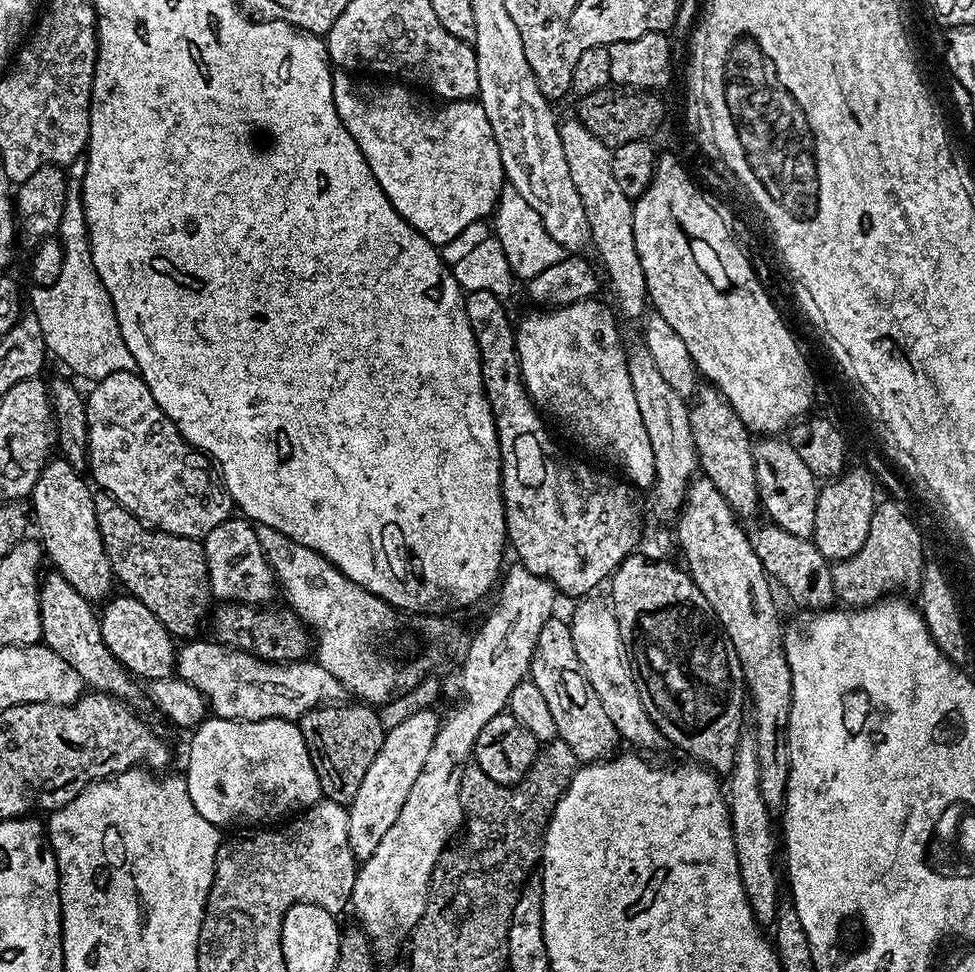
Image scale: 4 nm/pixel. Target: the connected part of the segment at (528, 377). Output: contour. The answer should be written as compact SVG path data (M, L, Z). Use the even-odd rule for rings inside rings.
M599 299L576 300L561 308L536 310L525 318L515 329L516 353L520 359L520 373L528 391L528 397L541 413L553 416L562 427L584 448L613 460L621 468L623 475L637 489L651 489L656 483L654 450L650 446L650 434L642 422L638 411L638 401L634 398L634 382L630 382L626 343L620 337L616 325L617 313L599 304Z

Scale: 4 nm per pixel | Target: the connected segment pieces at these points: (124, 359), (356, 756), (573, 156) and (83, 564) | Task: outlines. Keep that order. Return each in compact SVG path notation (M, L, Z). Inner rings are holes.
M69 167L66 175L68 193L58 233L60 249L64 252L62 270L56 280L47 285L48 300L36 300L33 304L31 301L30 308L38 318L38 326L42 326L45 349L51 355L53 352L73 372L73 377L81 376L95 382L115 372L131 372L136 363L130 350L126 350L126 342L122 342L122 330L118 330L110 294L106 294L106 286L102 278L98 278L98 270L94 270L94 258L90 258L88 223L80 185L84 178L83 167Z
M326 711L323 714L312 716L309 720L299 725L298 728L304 743L304 749L308 751L312 773L316 779L316 790L319 799L324 799L321 801L328 806L347 806L354 798L358 786L362 786L362 778L366 778L370 766L374 766L374 762L378 762L378 754L382 754L386 724L383 724L380 720L375 720L372 716L367 716L364 712L356 711Z
M578 118L572 120L561 119L559 121L560 137L562 138L562 151L566 153L566 166L570 166L570 179L574 182L574 190L578 190L578 198L582 198L582 210L586 210L586 222L590 226L592 235L590 244L600 255L600 262L604 266L603 275L612 279L612 290L616 294L616 302L620 306L619 311L628 316L645 315L649 307L648 287L646 286L646 274L642 270L642 258L638 258L638 246L634 246L634 214L632 206L634 201L623 192L614 178L614 166L612 165L612 149L608 148L594 134L590 134L588 127Z
M62 458L49 459L32 491L30 512L46 534L46 546L50 546L50 558L54 558L56 567L55 575L68 583L65 584L67 591L77 598L100 606L103 600L112 600L122 593L122 581L102 522L94 514L93 489L80 475L70 462Z

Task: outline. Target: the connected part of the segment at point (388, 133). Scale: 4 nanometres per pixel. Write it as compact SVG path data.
M336 70L332 74L332 93L334 94L334 106L338 110L338 118L342 118L342 126L346 126L346 130L350 130L350 138L354 138L354 142L358 142L358 150L362 150L362 154L366 158L366 162L370 166L370 170L374 174L374 178L378 182L378 186L382 186L382 190L386 194L386 198L394 206L394 210L398 210L398 214L411 226L414 230L418 230L418 234L422 234L422 238L426 238L432 244L443 246L451 240L456 240L471 224L476 224L479 220L484 220L493 215L496 210L496 203L500 197L501 188L505 187L506 177L504 167L502 166L502 154L498 150L498 142L494 138L494 130L490 130L490 118L486 118L486 110L475 99L470 100L450 100L447 102L432 102L436 104L427 104L423 100L423 95L415 96L411 87L405 86L400 82L376 82L380 84L371 84L371 79L357 78L353 73L347 70Z

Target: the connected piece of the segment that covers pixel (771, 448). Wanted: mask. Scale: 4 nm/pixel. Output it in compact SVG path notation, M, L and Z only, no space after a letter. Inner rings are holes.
M776 436L757 439L752 453L760 503L763 511L768 511L767 519L777 525L779 531L789 539L812 544L818 534L818 521L814 518L820 493L817 476L810 470L810 466L806 466L806 462L802 462L801 455L785 439Z

